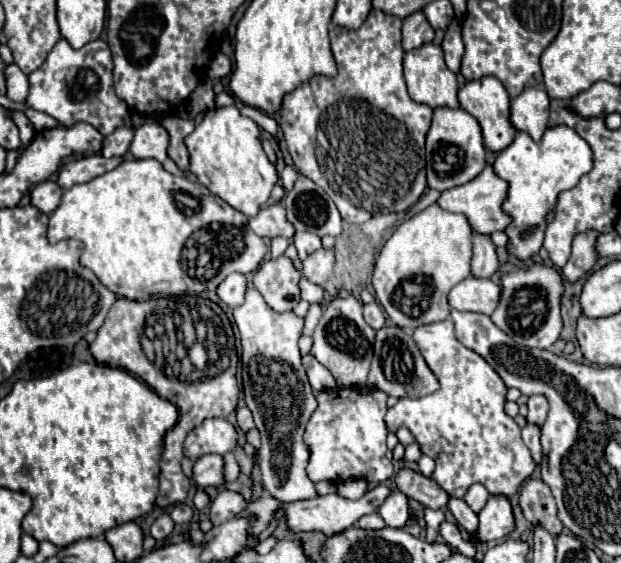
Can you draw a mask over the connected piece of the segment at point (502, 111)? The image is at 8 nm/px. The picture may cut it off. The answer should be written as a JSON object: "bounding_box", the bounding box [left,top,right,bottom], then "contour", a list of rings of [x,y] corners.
{"bounding_box":[458,76,516,152],"contour":[[[488,76],[488,78],[466,82],[458,90],[458,100],[460,100],[460,106],[480,122],[486,148],[490,148],[492,152],[500,152],[514,140],[516,130],[510,124],[510,98],[508,98],[508,92],[504,90],[504,86],[498,78]]]}

